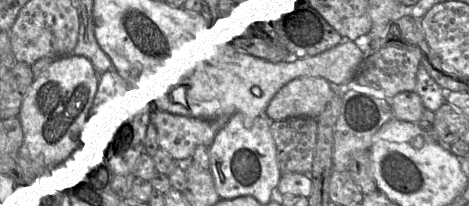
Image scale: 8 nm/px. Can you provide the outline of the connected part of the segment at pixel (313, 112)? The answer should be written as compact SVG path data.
M297 77L274 95L264 115L273 121L296 117L317 119L333 96L333 86L326 79Z

